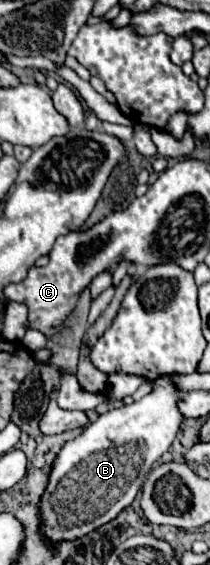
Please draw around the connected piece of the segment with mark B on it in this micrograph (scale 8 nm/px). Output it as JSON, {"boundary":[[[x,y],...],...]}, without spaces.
{"boundary":[[[164,375],[150,381],[152,391],[146,397],[132,405],[102,413],[82,435],[62,447],[40,501],[40,511],[44,515],[42,531],[52,543],[86,535],[112,521],[128,503],[132,503],[146,473],[174,443],[180,423],[184,421],[176,405],[184,393],[174,385],[174,377],[176,375]]]}

